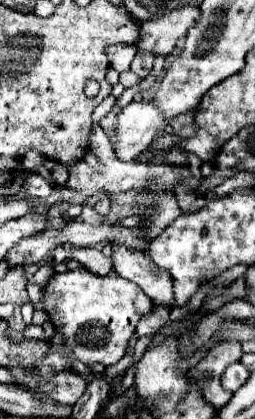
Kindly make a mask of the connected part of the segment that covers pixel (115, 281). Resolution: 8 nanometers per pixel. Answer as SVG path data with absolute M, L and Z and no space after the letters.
M86 267L56 273L44 289L42 303L50 321L62 331L62 337L74 351L74 357L86 365L98 361L106 367L116 365L124 357L138 321L154 309L152 301L136 283L122 279L116 271L102 277Z

